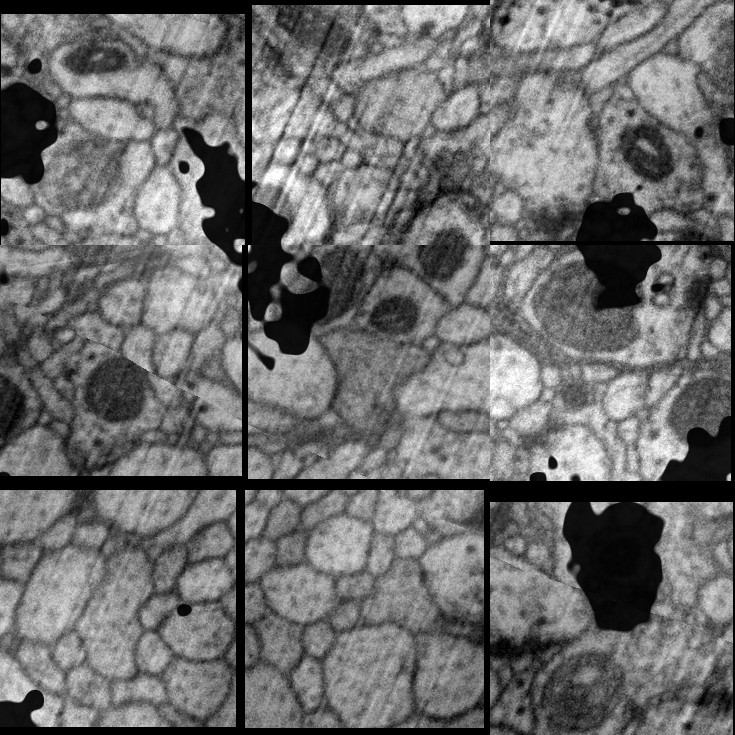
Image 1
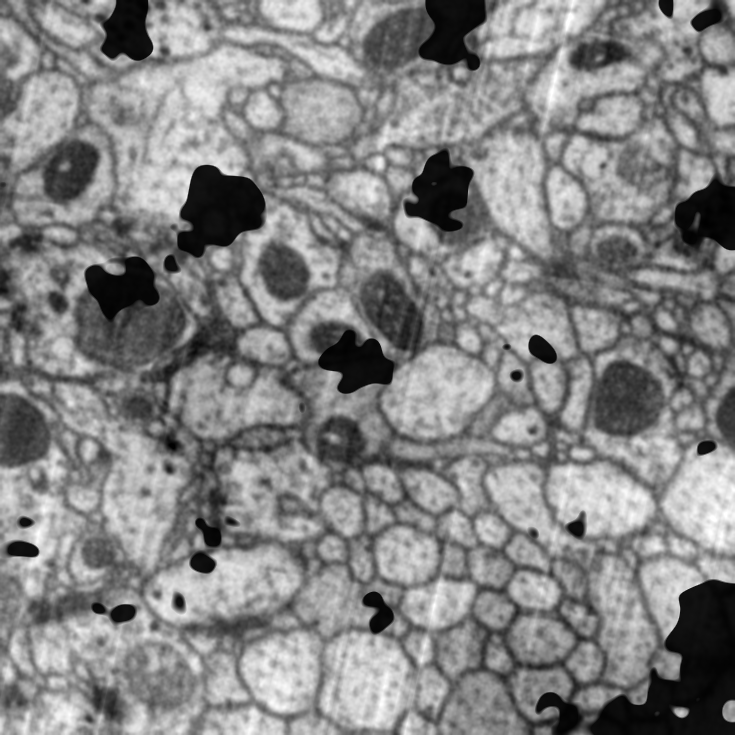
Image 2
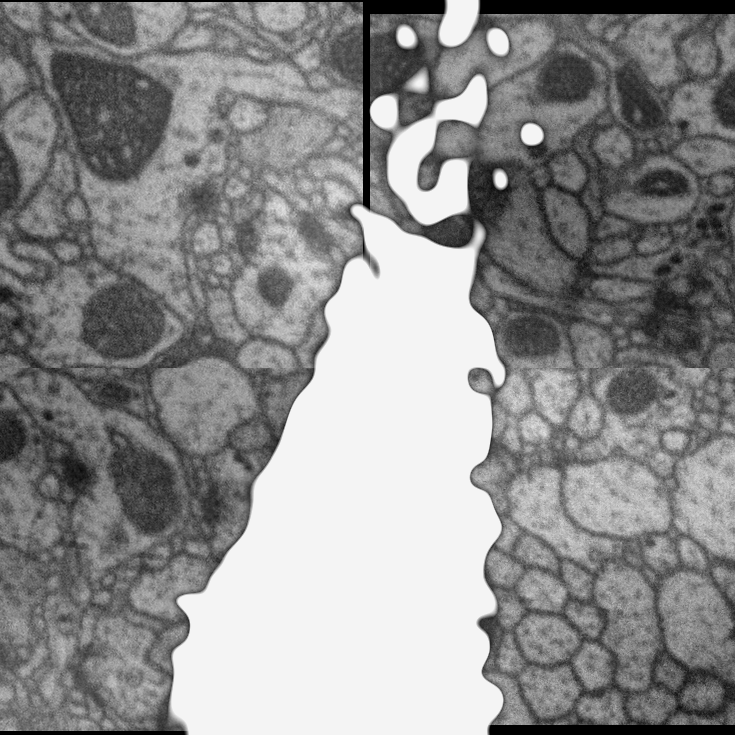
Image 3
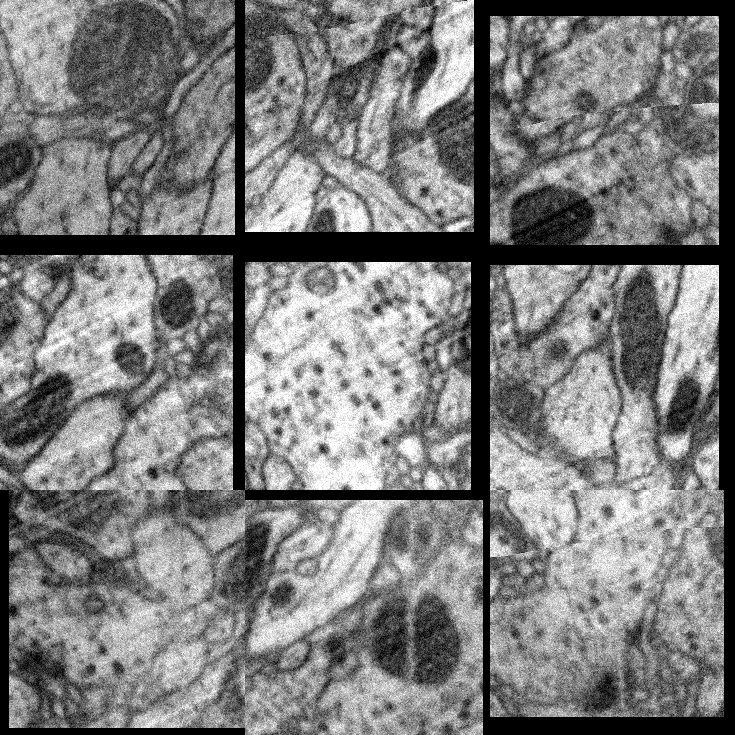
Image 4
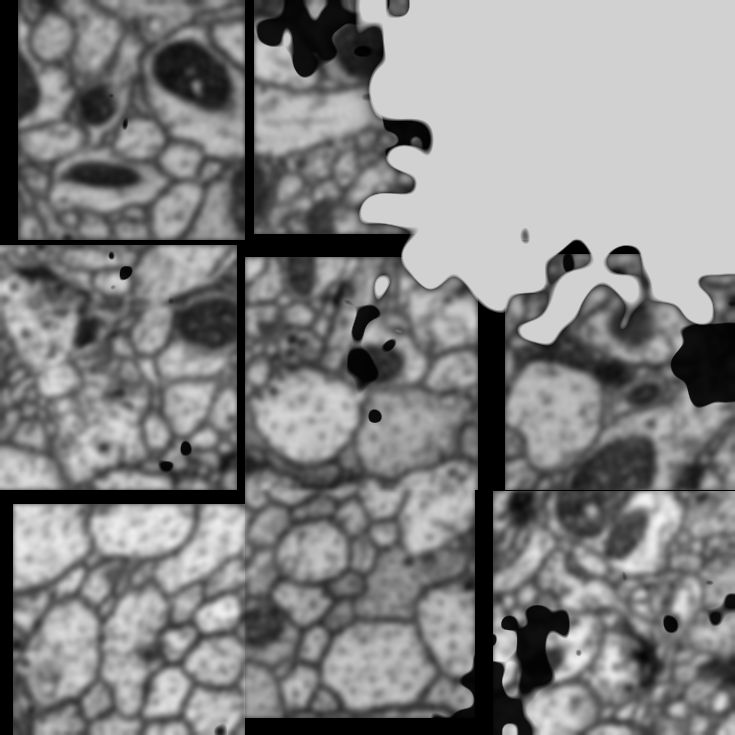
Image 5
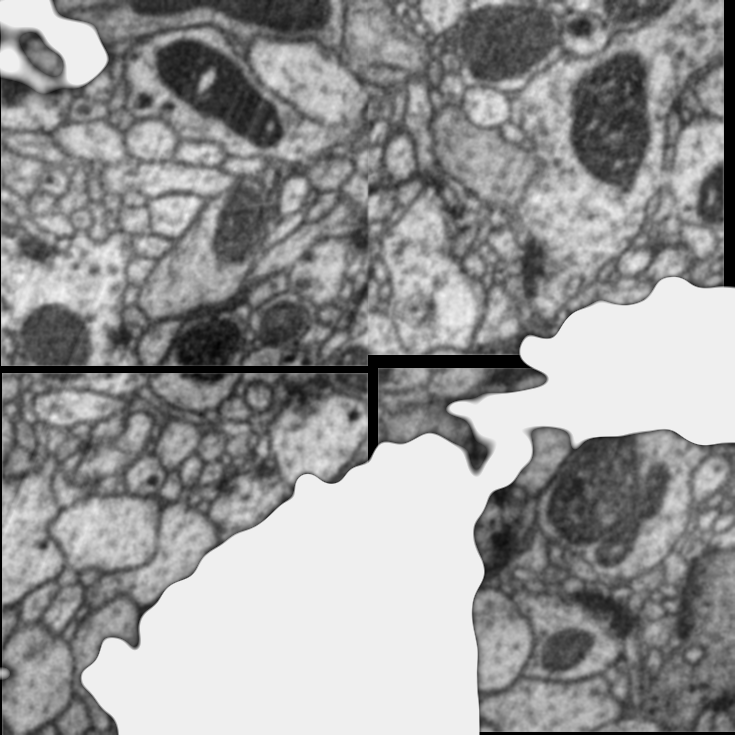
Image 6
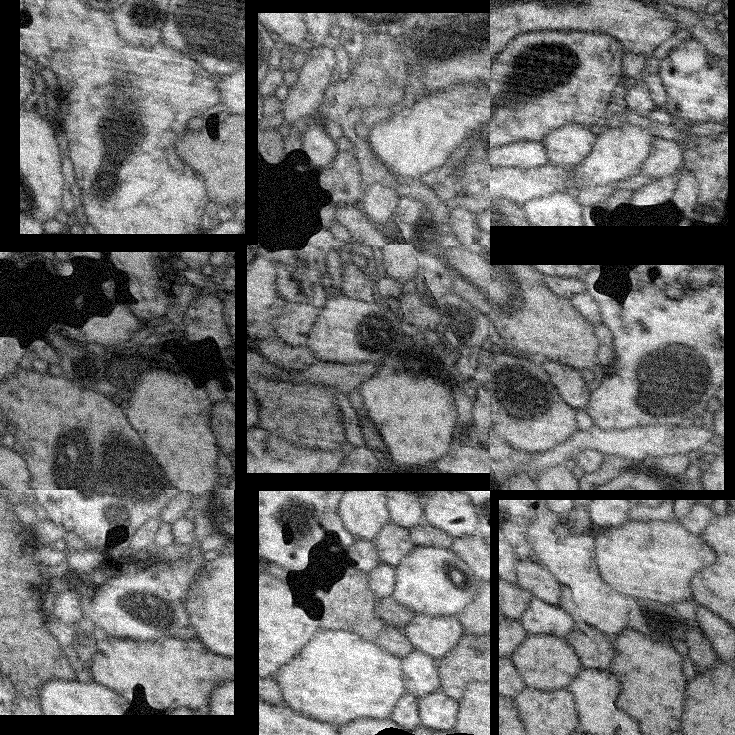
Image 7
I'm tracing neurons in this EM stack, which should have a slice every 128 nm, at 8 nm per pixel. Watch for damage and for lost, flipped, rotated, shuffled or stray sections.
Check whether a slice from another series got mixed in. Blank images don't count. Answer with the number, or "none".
4

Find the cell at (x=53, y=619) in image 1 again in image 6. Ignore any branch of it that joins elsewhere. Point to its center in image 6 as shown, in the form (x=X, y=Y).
(x=37, y=667)

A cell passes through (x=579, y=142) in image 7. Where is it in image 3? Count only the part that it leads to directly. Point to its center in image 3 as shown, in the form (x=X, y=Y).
(x=614, y=147)

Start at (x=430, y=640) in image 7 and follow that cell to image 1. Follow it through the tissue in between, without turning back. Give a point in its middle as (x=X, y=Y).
(x=296, y=593)

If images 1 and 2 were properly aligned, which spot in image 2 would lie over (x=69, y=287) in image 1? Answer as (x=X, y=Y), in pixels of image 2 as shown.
(x=650, y=307)

